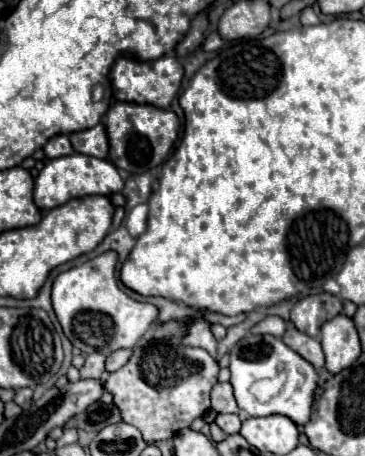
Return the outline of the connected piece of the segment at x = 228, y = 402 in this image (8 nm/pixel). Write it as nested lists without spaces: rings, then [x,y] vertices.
[[[216,383],[214,385],[214,389],[212,389],[212,409],[216,413],[236,413],[236,415],[240,415],[240,409],[234,401],[230,383]]]

